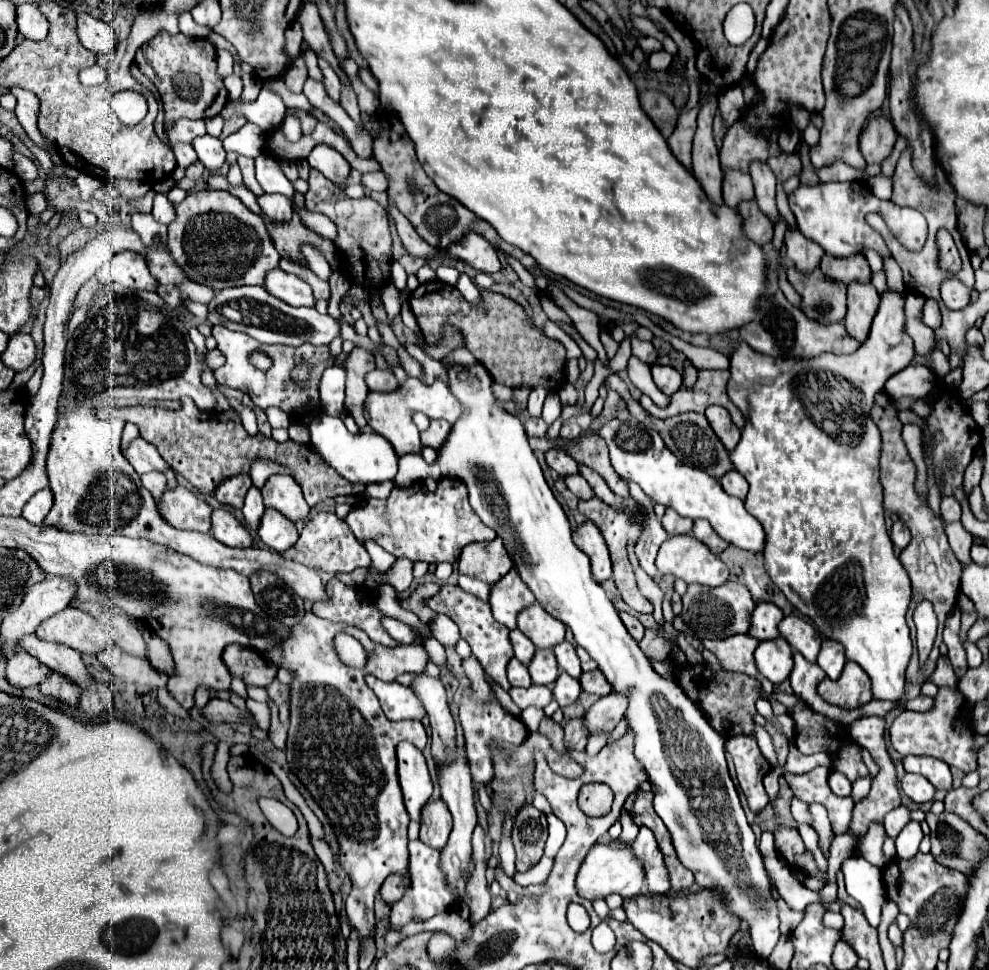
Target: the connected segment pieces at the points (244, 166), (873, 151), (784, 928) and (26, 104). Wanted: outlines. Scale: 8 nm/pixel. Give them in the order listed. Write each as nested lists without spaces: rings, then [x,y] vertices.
[[[239,156],[239,166],[241,166],[241,172],[243,172],[243,178],[245,178],[245,184],[249,188],[257,188],[261,190],[257,178],[255,178],[255,166],[253,166],[253,158],[247,158],[247,156]]]
[[[883,116],[869,118],[869,122],[863,128],[861,138],[859,138],[859,148],[861,148],[861,154],[867,160],[867,164],[875,164],[875,162],[881,164],[881,160],[891,154],[895,138],[897,138],[897,134],[895,134],[891,120],[883,118]]]
[[[775,890],[775,900],[777,900],[777,908],[779,908],[779,920],[781,920],[781,932],[783,934],[787,934],[787,932],[791,932],[799,922],[801,922],[801,916],[803,916],[803,912],[793,912],[793,910],[789,910],[789,906],[783,902],[783,898],[779,896],[779,892]]]
[[[13,88],[11,92],[13,92],[13,96],[17,98],[17,108],[15,108],[15,114],[17,114],[17,118],[19,118],[21,126],[25,128],[25,132],[29,134],[29,138],[31,138],[35,144],[39,144],[41,148],[49,150],[51,160],[53,160],[57,166],[59,166],[59,164],[63,164],[61,156],[57,156],[57,152],[55,152],[55,150],[51,150],[51,148],[43,142],[43,136],[41,136],[41,132],[39,132],[39,128],[37,128],[39,98],[37,98],[33,92],[27,92],[27,90],[23,90],[23,88]]]

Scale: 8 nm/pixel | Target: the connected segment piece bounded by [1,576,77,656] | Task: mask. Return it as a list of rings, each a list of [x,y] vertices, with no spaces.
[[[47,576],[43,582],[35,584],[23,598],[23,602],[15,608],[15,610],[9,610],[3,618],[3,626],[1,626],[1,646],[3,646],[3,654],[5,656],[11,656],[15,652],[15,646],[19,642],[19,638],[23,634],[29,634],[29,632],[35,632],[35,626],[39,626],[39,622],[43,622],[43,618],[49,618],[53,614],[57,614],[59,610],[67,608],[73,600],[77,592],[77,584],[73,578],[69,576]]]

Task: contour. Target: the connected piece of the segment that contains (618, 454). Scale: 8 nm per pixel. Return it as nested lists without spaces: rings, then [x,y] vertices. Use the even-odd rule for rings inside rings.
[[[617,418],[609,420],[601,430],[599,436],[605,438],[609,452],[611,452],[611,464],[615,472],[625,478],[637,482],[643,492],[663,504],[663,506],[673,506],[681,516],[697,520],[705,518],[713,526],[713,530],[729,544],[749,550],[749,552],[763,552],[765,548],[765,532],[761,524],[745,510],[743,500],[729,496],[717,478],[709,476],[707,472],[683,464],[661,440],[661,436],[655,430],[645,428],[641,422],[635,418],[629,418],[627,422],[621,422]],[[625,424],[627,424],[627,434],[625,434]]]

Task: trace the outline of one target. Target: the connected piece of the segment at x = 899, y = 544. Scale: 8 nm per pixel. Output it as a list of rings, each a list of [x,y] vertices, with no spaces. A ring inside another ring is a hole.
[[[895,522],[893,524],[893,528],[891,528],[891,542],[899,550],[903,550],[911,542],[911,534],[909,534],[907,526],[903,526],[903,522]]]

